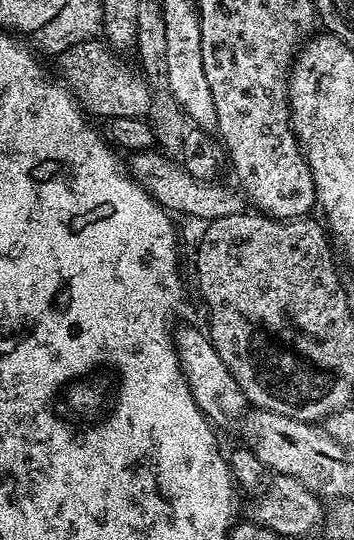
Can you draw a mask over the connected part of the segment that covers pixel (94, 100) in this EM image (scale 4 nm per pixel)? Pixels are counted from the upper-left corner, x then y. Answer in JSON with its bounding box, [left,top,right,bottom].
[57,39,152,118]

